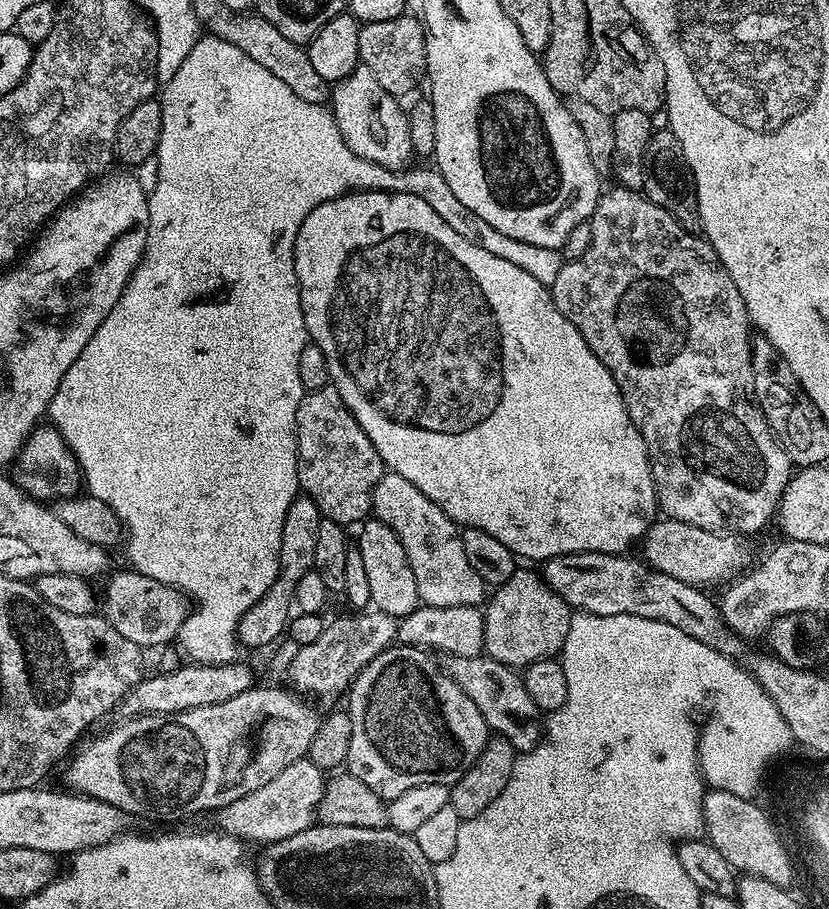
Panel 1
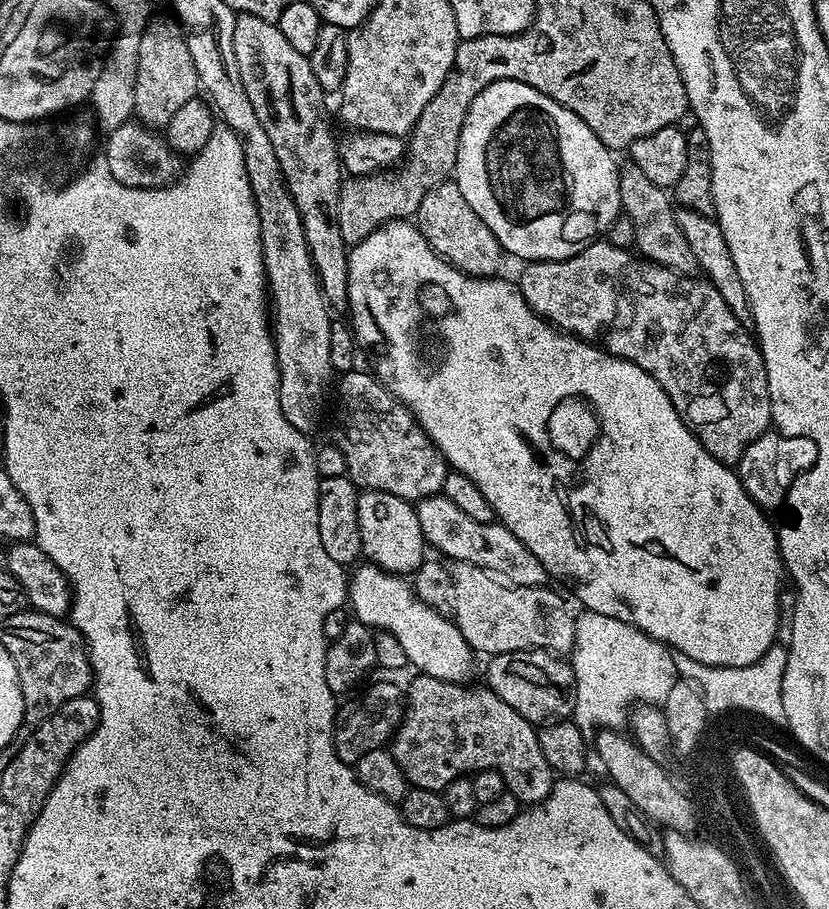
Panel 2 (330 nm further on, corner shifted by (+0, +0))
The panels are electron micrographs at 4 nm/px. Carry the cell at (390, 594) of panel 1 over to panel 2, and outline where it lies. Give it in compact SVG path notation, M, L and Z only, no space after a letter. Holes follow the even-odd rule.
M364 490L356 497L356 509L358 534L362 538L360 550L367 563L376 564L382 570L402 577L415 574L422 567L426 559L426 545L413 501L386 494L382 490Z

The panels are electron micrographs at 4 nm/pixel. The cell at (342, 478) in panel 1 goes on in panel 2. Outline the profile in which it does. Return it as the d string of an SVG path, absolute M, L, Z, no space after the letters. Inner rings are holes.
M353 370L340 380L340 401L336 404L334 445L345 456L345 473L357 489L382 490L403 500L419 502L443 493L448 461L412 417L412 412L396 399L371 371Z

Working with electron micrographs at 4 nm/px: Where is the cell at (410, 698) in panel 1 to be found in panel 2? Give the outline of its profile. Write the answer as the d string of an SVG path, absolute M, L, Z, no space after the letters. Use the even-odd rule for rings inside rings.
M423 674L415 678L417 680L406 688L404 718L390 741L391 754L398 766L402 766L404 777L412 788L440 792L459 776L468 776L473 771L472 760L476 760L477 769L498 770L498 774L502 774L504 779L505 789L511 792L512 797L520 801L521 805L541 804L549 796L554 787L552 767L542 754L542 746L538 746L537 729L529 720L522 718L522 714L518 714L514 706L506 706L506 702L502 702L502 698L498 698L498 694L494 694L487 686L468 688L472 686L467 683L455 684Z

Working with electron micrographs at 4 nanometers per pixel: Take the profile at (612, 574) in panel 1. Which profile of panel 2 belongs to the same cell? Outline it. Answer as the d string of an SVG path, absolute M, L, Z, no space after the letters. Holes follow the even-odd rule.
M443 494L427 496L415 505L415 510L418 526L422 526L425 545L429 549L437 548L441 557L449 556L444 558L484 568L493 576L518 588L542 588L549 583L550 577L542 562L538 562L534 553L526 550L518 538L514 538L506 525L499 522L474 522L474 518L469 518L463 510L458 510L458 506L454 506L454 502L450 502L450 498Z

